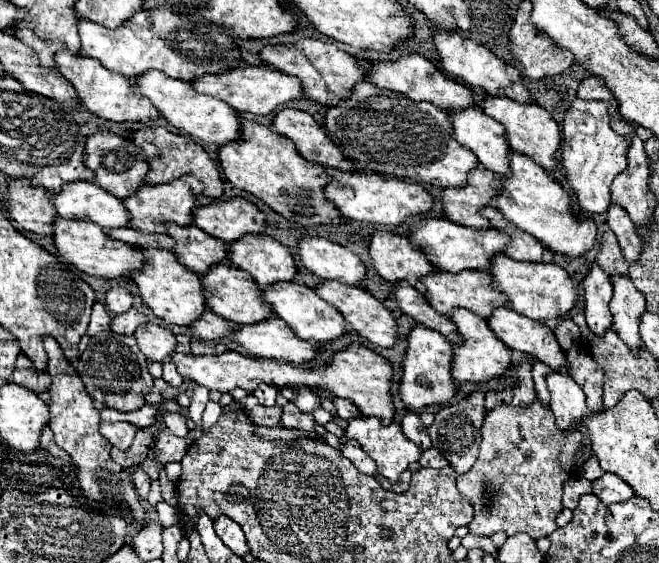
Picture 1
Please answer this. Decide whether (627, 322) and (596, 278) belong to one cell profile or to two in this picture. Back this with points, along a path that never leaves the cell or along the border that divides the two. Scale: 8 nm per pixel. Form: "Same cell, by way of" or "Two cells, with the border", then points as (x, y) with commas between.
Two cells, with the border (611, 277), (611, 281), (613, 284), (613, 298), (610, 302), (609, 309), (613, 316), (613, 327)

